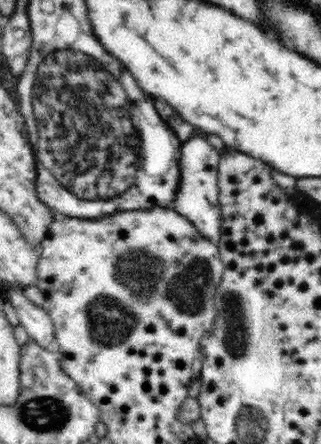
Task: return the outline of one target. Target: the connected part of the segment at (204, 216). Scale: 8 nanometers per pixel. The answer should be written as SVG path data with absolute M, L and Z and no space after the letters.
M193 136L182 144L180 156L181 182L176 191L176 201L172 201L172 209L176 209L197 229L197 232L206 239L216 241L220 239L222 214L220 213L218 165L222 151L215 149L206 138Z

